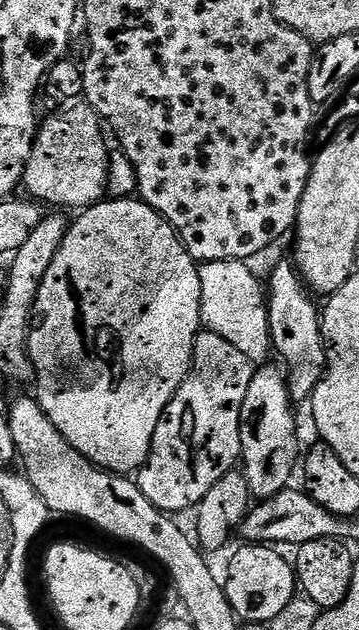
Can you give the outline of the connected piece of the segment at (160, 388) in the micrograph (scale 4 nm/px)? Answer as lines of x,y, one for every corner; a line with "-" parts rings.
102,199
98,203
89,206
82,212
81,218
78,221
74,220
70,224
67,235
63,239
63,243
59,247
59,251
55,255
55,259
51,259
51,267
47,267
47,275
43,275
43,283
39,287
39,295
37,296
37,307
35,310
35,320
32,322
29,330
29,360
32,368
37,368
37,385
41,388
39,392
39,400
43,411
51,419
51,423
55,423
55,427
63,435
63,439
67,439
67,443
71,443
71,447
75,447
81,454
93,461
101,469
108,469
110,473
114,475
133,475
140,470
144,465
147,458
149,458
149,452
151,451
151,443
155,439
155,427
159,427
159,419
163,415
163,411
171,403
171,399
179,391
179,387
183,383
183,379
188,375
189,368
193,362
193,344
197,338
197,334
202,332
203,326
201,324
201,288
199,287
199,265
194,261
193,256
185,250
185,244
181,242
180,237
173,230
164,219
159,216
151,206
145,204
140,199
126,199
126,200
112,200

